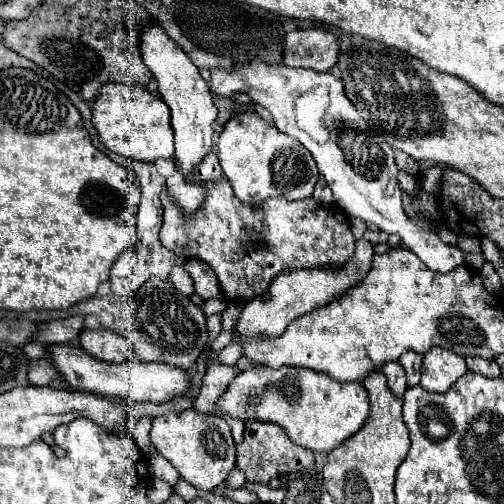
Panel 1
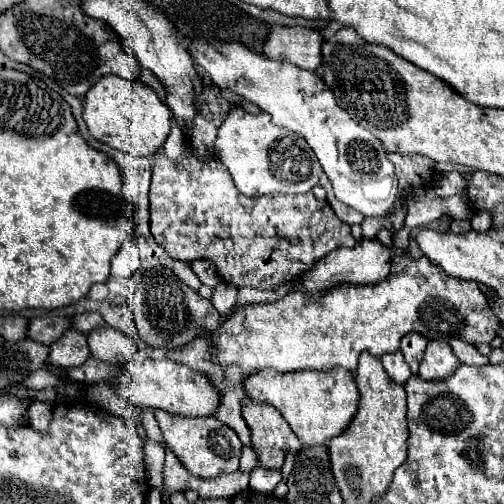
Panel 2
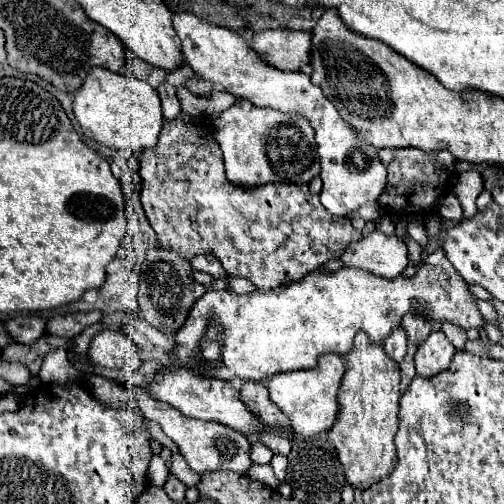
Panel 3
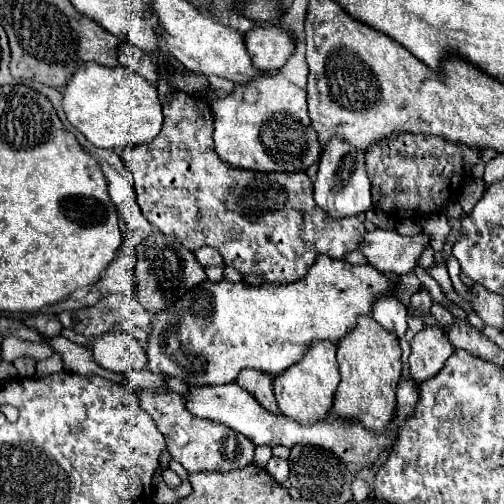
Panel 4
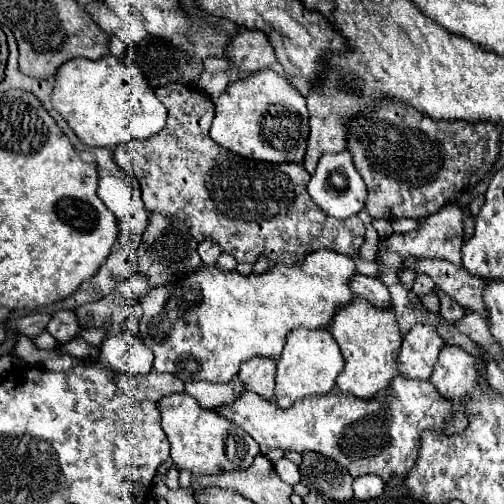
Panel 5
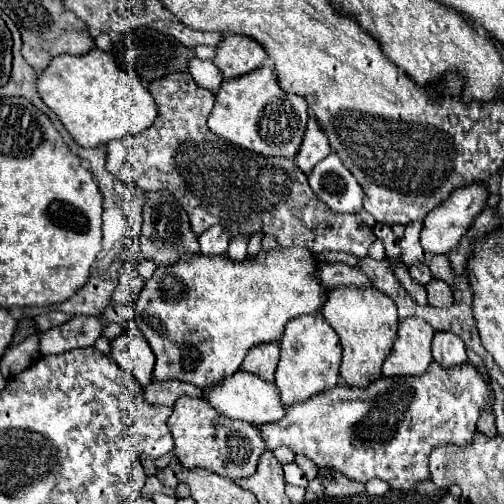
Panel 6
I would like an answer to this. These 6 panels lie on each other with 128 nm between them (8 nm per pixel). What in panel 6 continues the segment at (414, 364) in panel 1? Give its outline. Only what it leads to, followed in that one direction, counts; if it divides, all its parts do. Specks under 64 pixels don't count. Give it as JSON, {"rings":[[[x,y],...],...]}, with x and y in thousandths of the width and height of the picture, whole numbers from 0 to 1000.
{"rings":[[[829,524],[825,532],[813,532],[813,548],[817,548],[829,563],[837,563],[837,567],[845,567],[845,563],[857,556],[857,544],[853,544],[853,536],[845,532],[845,524]]]}

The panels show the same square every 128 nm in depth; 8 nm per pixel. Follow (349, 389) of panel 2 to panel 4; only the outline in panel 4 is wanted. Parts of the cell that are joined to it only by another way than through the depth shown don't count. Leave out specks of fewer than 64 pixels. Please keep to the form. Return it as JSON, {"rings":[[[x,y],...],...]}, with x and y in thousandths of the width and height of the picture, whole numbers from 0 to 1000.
{"rings":[[[639,675],[619,683],[611,706],[603,706],[595,722],[583,722],[579,730],[563,734],[556,746],[544,750],[544,786],[563,825],[587,837],[595,833],[595,841],[627,841],[651,829],[671,758],[675,758],[675,742],[667,718],[667,683],[651,683]]]}

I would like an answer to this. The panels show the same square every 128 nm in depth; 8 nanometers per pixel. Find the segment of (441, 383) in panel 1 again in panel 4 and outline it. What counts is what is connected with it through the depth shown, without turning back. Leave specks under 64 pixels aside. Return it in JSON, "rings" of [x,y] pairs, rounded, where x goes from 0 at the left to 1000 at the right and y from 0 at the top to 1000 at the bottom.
{"rings":[[[845,647],[817,675],[813,702],[813,742],[825,758],[841,758],[857,750],[873,730],[881,730],[885,714],[897,706],[901,687],[889,675],[889,663],[873,647]]]}

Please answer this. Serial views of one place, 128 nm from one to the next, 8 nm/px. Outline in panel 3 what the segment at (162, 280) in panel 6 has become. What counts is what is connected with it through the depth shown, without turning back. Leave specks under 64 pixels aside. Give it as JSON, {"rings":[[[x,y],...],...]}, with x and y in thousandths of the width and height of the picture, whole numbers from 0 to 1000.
{"rings":[[[865,496],[849,504],[837,528],[825,536],[817,552],[786,548],[778,556],[754,556],[750,548],[730,548],[730,540],[706,540],[702,532],[675,532],[667,540],[615,540],[595,560],[579,560],[560,575],[508,575],[496,583],[464,583],[464,579],[421,579],[413,575],[405,591],[389,595],[381,607],[365,651],[345,667],[353,690],[345,694],[345,722],[313,722],[313,718],[286,718],[274,738],[286,746],[302,746],[325,726],[369,726],[381,730],[389,742],[417,746],[417,750],[480,750],[480,754],[528,754],[528,746],[544,746],[552,738],[575,734],[615,734],[631,726],[631,710],[647,698],[687,706],[698,698],[702,667],[722,655],[742,683],[762,683],[762,675],[790,651],[806,623],[837,627],[857,643],[905,643],[921,655],[944,651],[948,659],[960,655],[960,631],[948,615],[948,591],[933,579],[929,563],[905,548],[897,524],[881,500]]]}

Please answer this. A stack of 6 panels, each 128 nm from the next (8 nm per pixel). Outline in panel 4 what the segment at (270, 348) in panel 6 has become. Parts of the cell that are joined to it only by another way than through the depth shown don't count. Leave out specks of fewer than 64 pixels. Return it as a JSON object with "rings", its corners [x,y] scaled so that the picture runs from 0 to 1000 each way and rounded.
{"rings":[[[488,730],[484,738],[476,738],[468,762],[484,770],[488,778],[500,778],[500,786],[512,794],[512,802],[524,813],[540,821],[556,821],[544,778],[540,778],[540,746],[524,746],[524,738],[500,738]]]}

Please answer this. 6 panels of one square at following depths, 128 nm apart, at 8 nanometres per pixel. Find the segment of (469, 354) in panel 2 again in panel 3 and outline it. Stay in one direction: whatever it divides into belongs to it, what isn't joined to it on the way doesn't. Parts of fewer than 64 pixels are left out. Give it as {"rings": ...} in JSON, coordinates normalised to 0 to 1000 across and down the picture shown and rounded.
{"rings":[[[877,643],[877,659],[885,663],[885,671],[901,683],[901,690],[909,698],[921,698],[921,683],[925,683],[925,659],[917,651],[897,651],[897,643]]]}

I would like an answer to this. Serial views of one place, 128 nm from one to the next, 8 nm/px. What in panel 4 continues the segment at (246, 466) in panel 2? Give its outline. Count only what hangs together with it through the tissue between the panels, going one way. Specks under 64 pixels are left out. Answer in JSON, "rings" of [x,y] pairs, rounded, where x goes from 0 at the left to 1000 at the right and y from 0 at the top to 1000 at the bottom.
{"rings":[[[508,885],[508,893],[504,893],[504,921],[524,929],[536,909],[540,909],[540,893],[532,885]]]}

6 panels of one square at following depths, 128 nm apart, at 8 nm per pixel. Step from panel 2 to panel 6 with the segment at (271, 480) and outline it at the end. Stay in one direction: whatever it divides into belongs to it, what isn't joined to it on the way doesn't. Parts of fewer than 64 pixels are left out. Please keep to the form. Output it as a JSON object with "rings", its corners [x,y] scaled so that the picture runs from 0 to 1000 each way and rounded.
{"rings":[[[575,917],[575,921],[563,925],[563,948],[567,948],[571,960],[583,960],[583,964],[603,964],[607,968],[607,960],[611,960],[603,937],[591,929],[587,917]]]}

